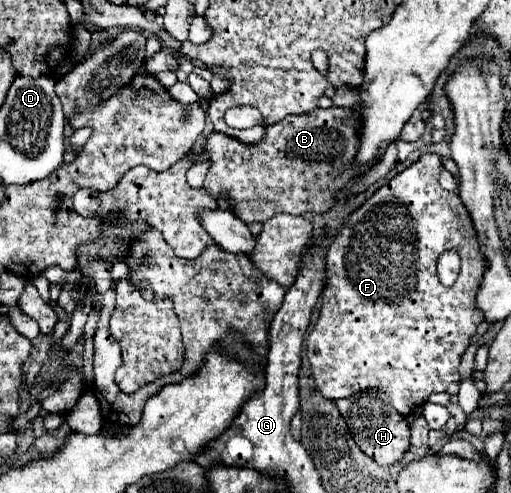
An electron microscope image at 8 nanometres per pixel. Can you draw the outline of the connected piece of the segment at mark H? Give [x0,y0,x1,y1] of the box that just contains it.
[335,394,411,466]

